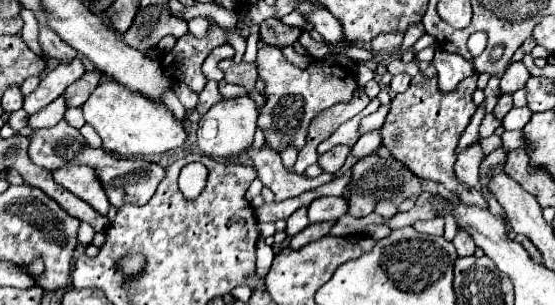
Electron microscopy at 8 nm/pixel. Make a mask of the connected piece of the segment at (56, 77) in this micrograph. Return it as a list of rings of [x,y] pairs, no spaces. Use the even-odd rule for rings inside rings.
[[[81,57],[71,61],[71,65],[57,65],[51,73],[47,73],[47,77],[39,83],[39,87],[31,95],[25,97],[23,109],[29,115],[43,109],[51,101],[55,101],[59,95],[63,95],[63,91],[71,83],[75,83],[83,73],[85,73],[85,69],[83,69],[83,63],[81,63]]]

